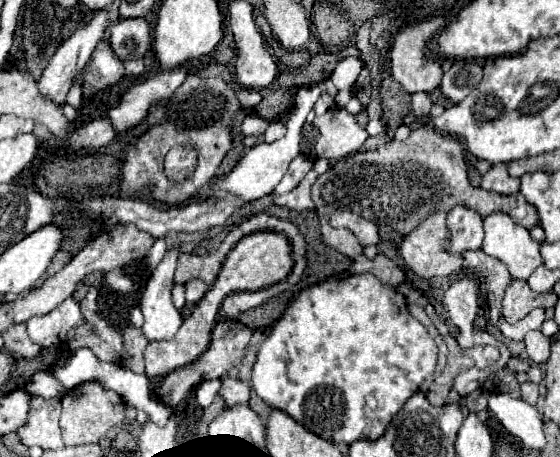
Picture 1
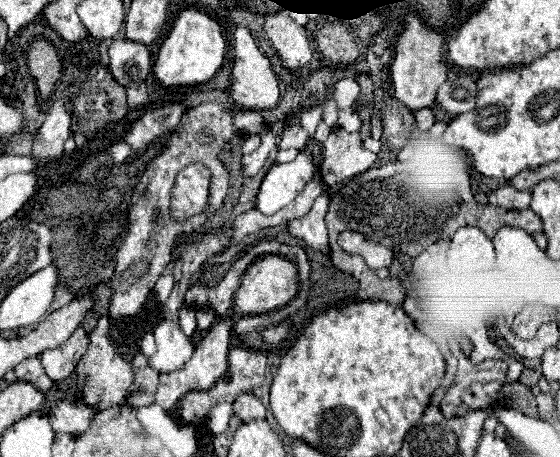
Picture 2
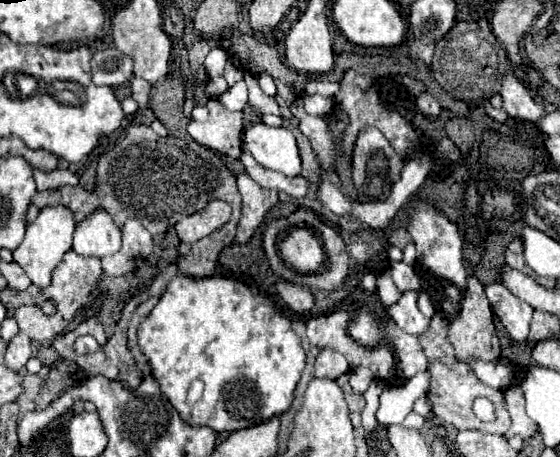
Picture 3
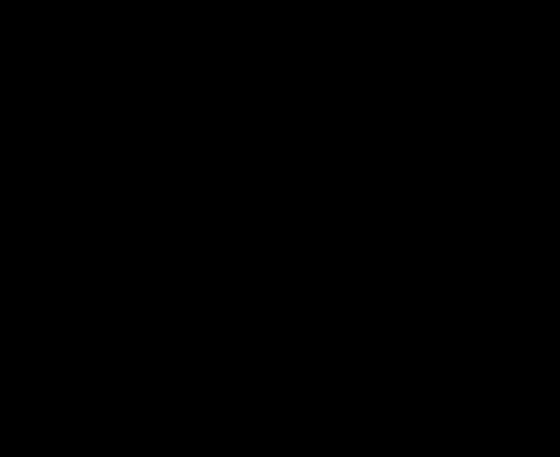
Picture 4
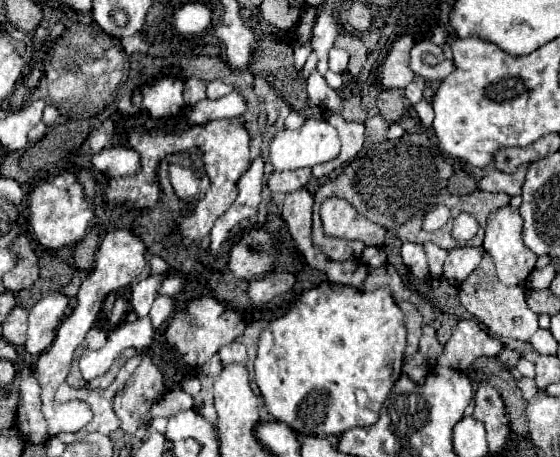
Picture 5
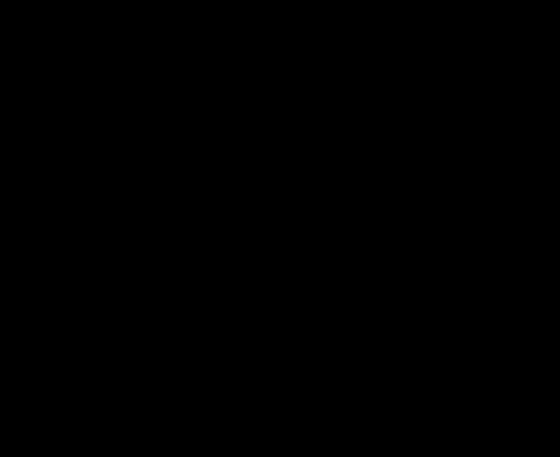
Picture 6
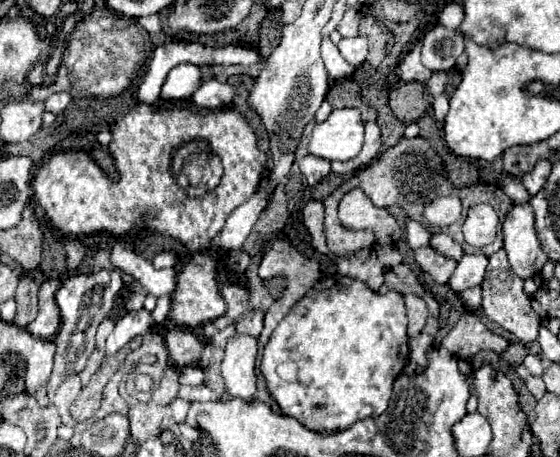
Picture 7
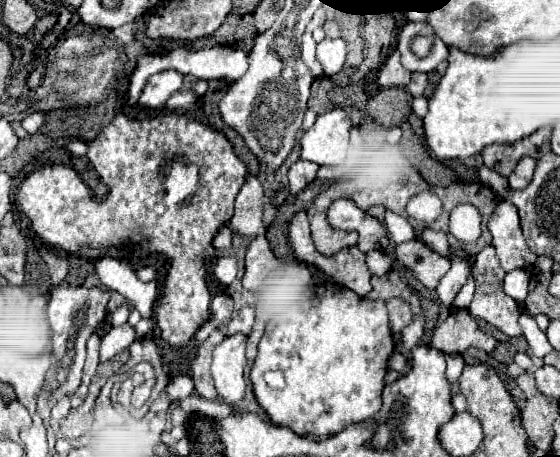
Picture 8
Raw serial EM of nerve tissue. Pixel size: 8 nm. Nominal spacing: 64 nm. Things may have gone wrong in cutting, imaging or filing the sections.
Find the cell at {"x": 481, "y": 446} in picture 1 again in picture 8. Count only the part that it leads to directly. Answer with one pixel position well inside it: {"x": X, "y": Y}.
{"x": 462, "y": 434}

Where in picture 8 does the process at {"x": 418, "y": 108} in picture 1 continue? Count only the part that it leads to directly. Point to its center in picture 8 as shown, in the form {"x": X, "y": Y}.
{"x": 419, "y": 82}

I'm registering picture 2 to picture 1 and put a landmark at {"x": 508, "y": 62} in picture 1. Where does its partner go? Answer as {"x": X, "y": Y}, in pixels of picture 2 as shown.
{"x": 511, "y": 77}

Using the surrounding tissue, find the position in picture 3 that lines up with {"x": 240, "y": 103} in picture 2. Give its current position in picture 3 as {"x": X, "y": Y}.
{"x": 320, "y": 70}

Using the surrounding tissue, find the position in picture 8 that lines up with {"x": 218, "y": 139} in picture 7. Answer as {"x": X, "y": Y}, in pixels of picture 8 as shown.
{"x": 201, "y": 149}

